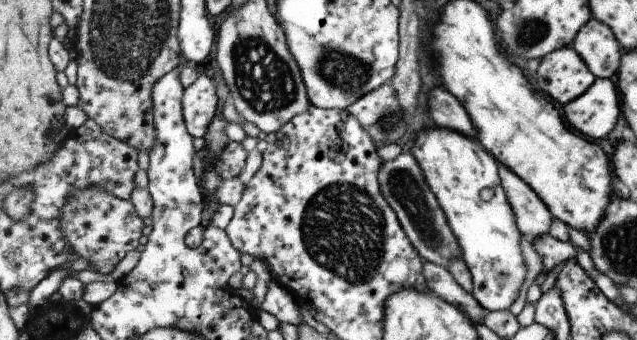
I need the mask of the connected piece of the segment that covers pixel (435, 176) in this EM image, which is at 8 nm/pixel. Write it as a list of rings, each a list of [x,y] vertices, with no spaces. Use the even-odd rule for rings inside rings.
[[[442,127],[421,128],[410,152],[422,167],[462,245],[476,300],[488,311],[508,310],[524,280],[524,262],[513,210],[500,184],[497,158],[478,138]]]

